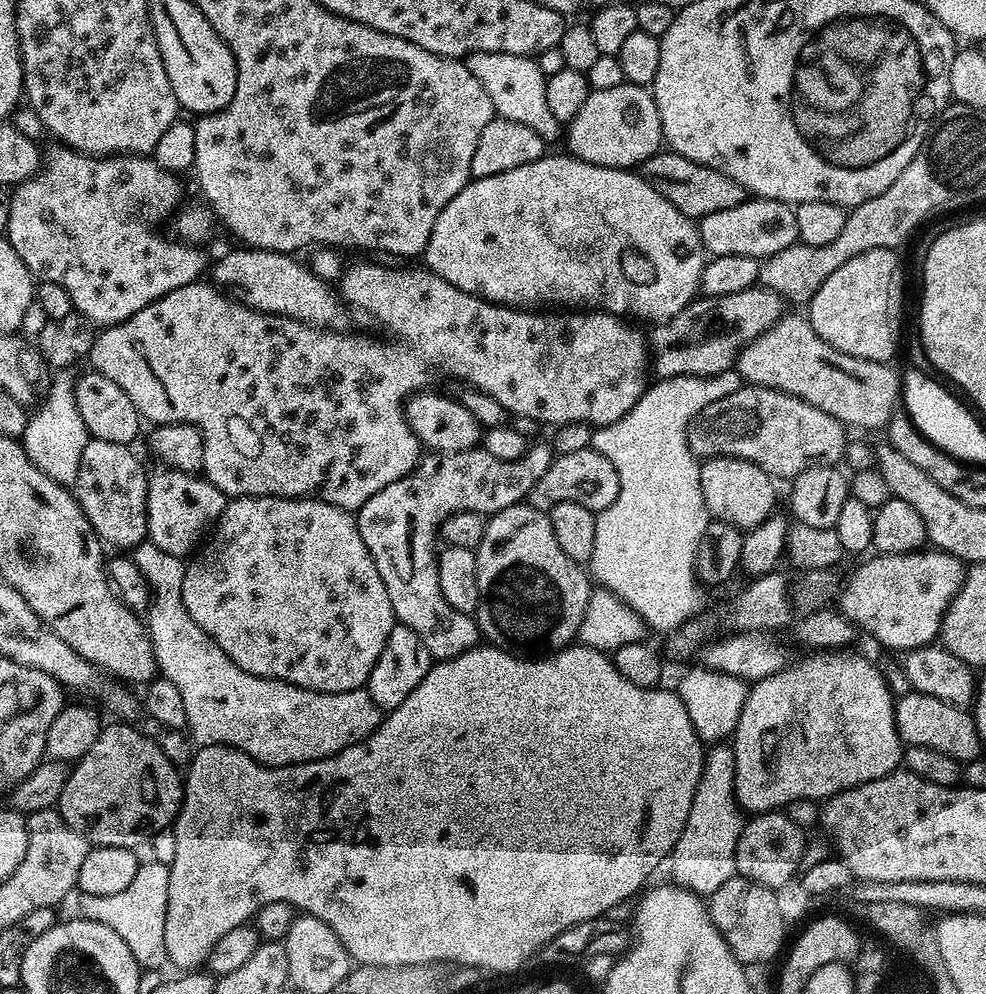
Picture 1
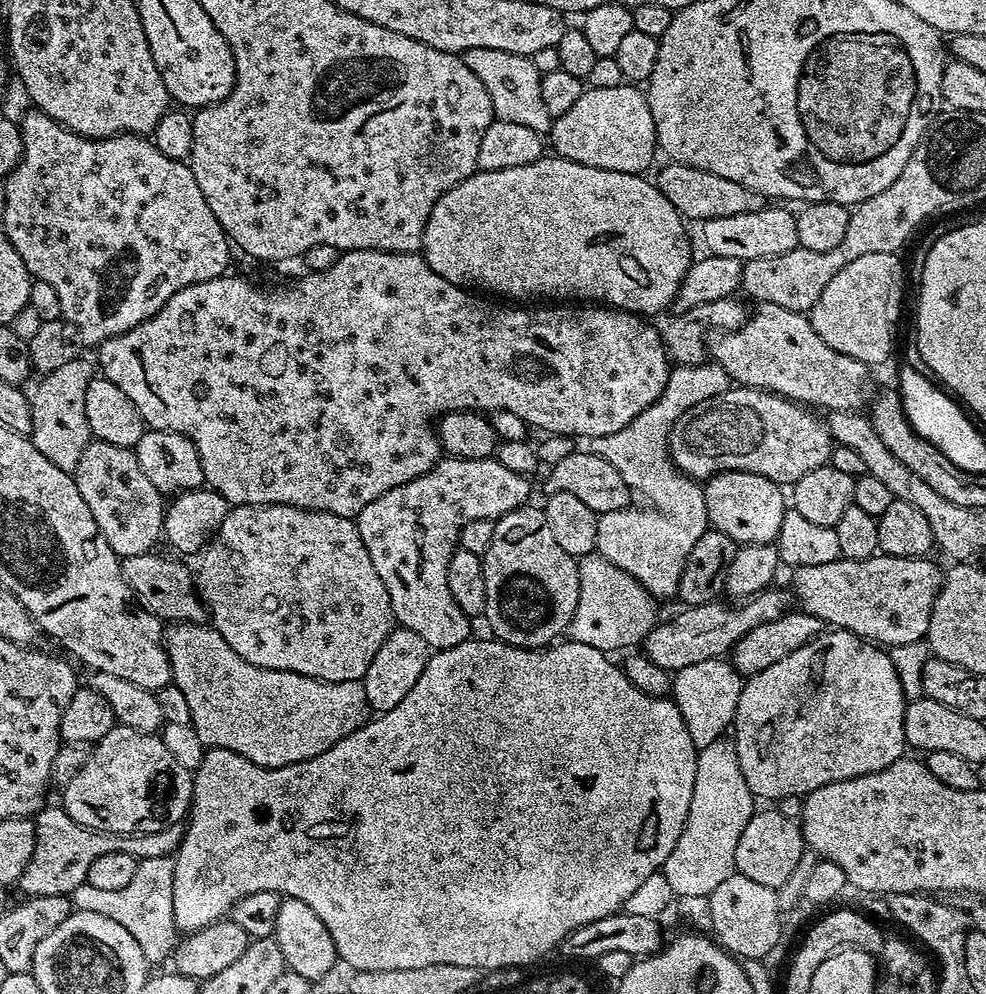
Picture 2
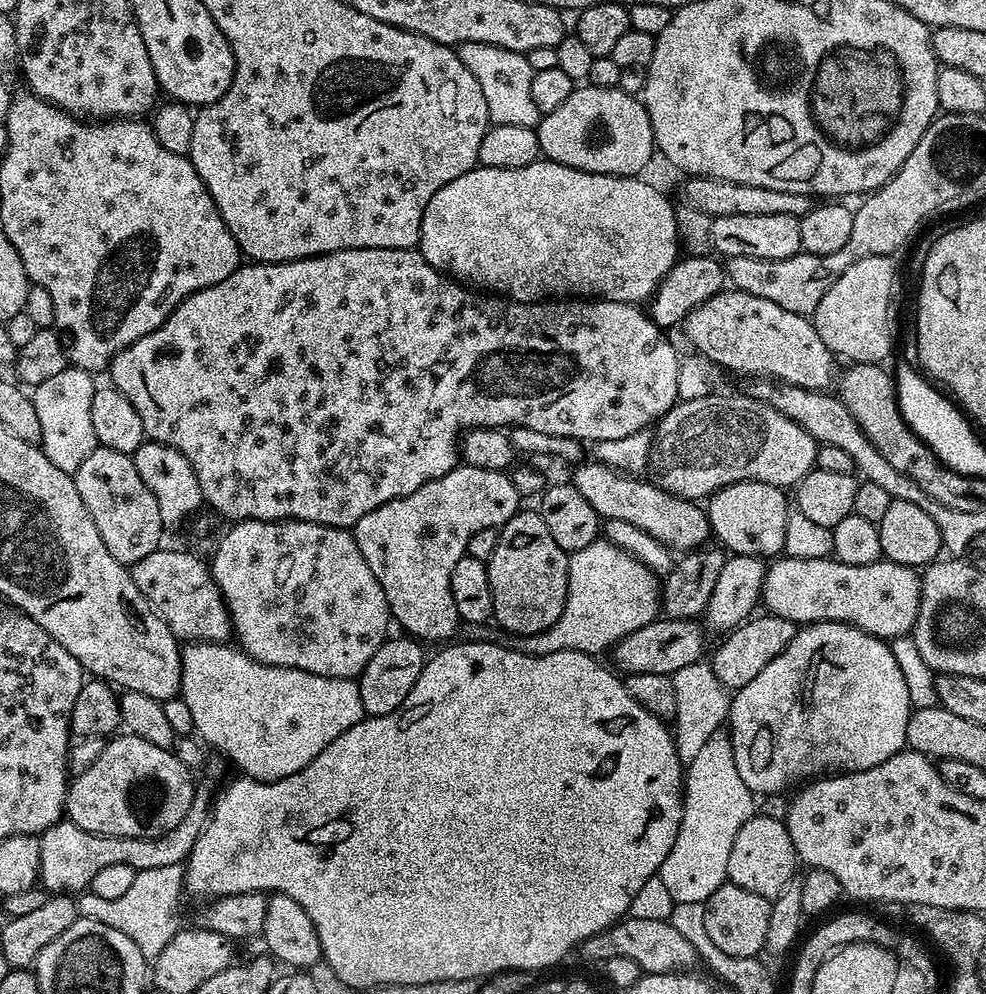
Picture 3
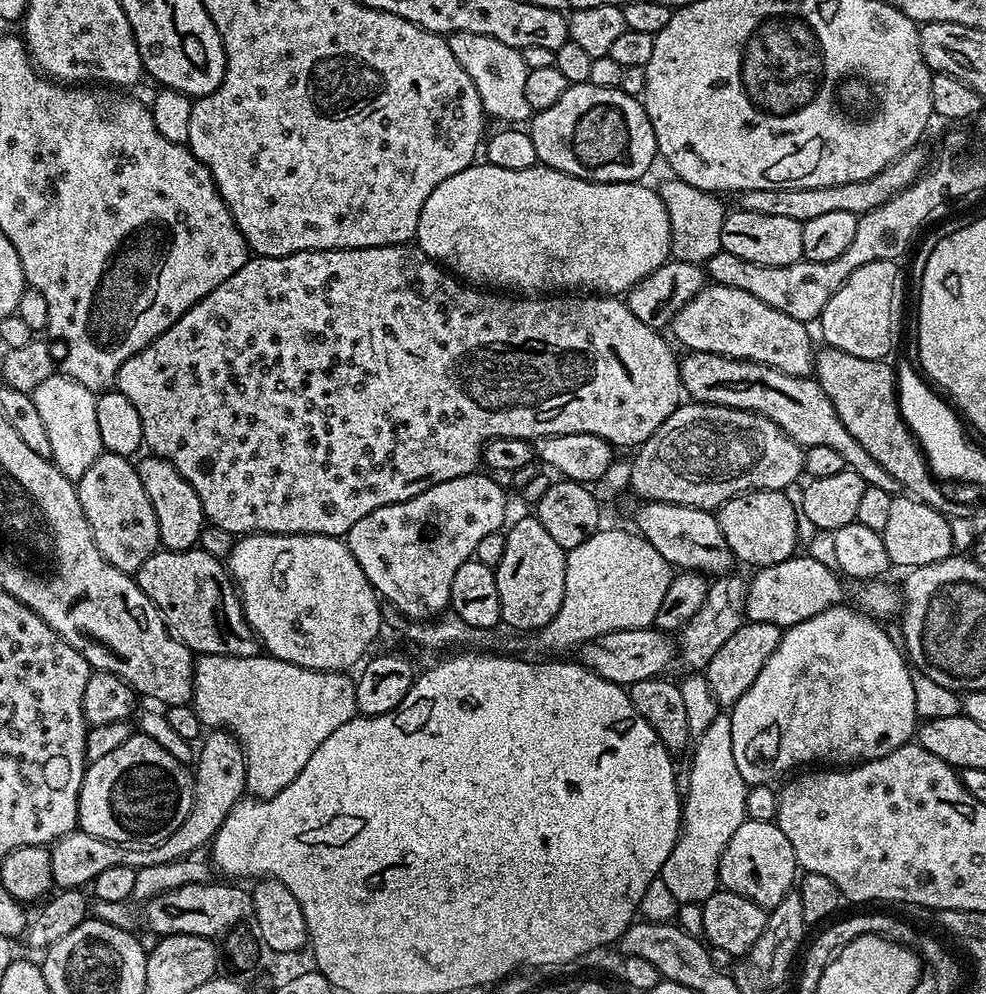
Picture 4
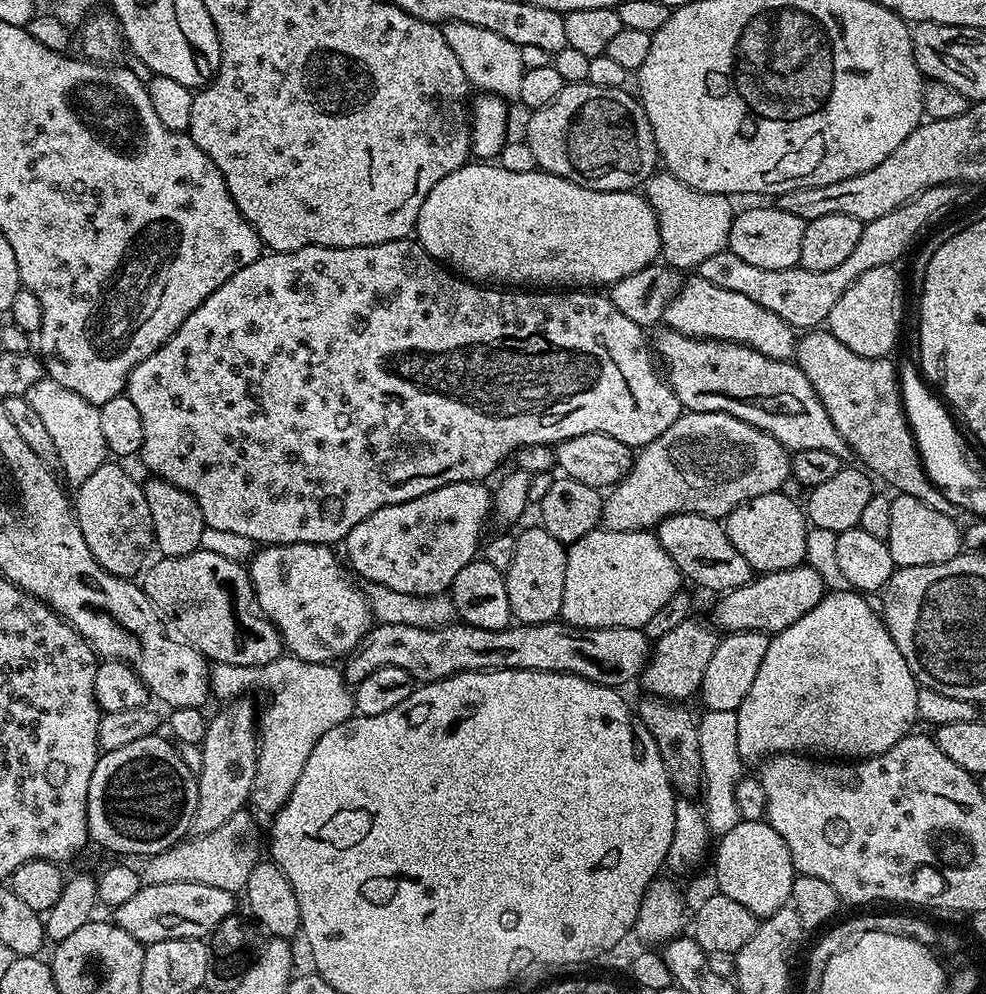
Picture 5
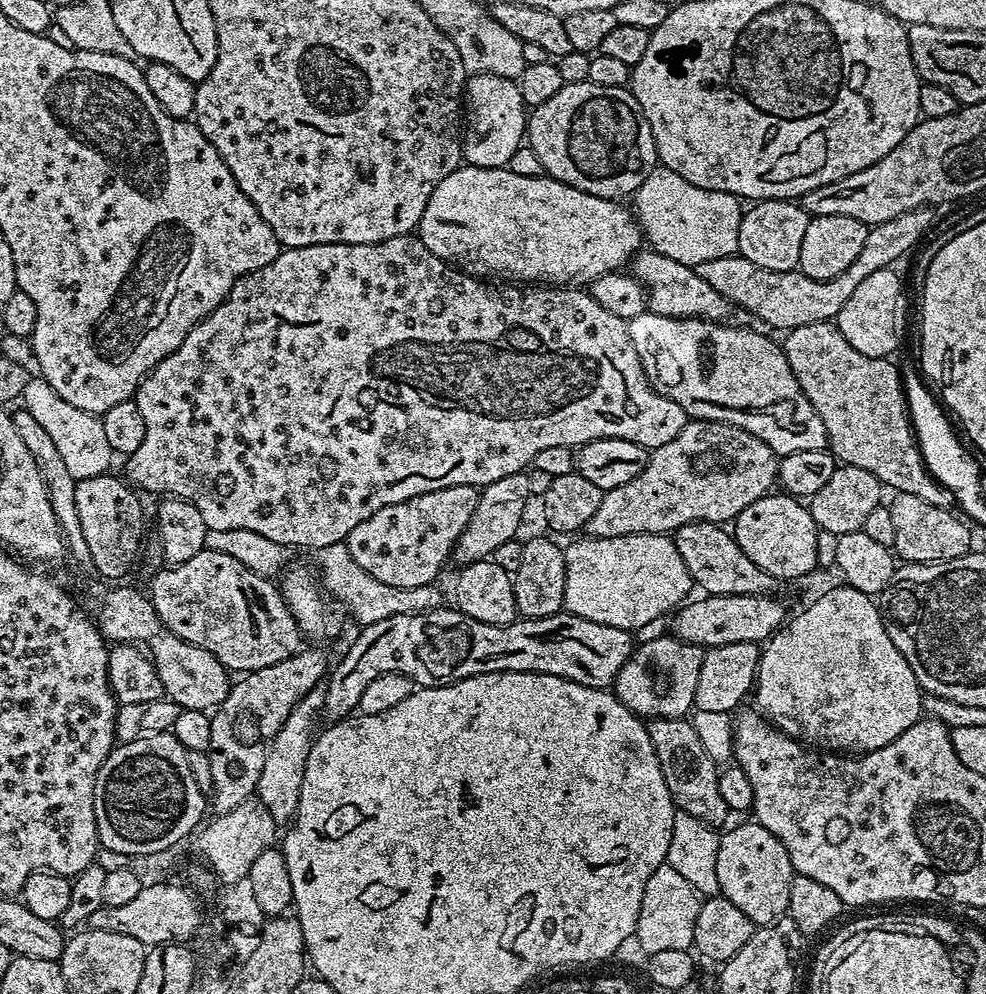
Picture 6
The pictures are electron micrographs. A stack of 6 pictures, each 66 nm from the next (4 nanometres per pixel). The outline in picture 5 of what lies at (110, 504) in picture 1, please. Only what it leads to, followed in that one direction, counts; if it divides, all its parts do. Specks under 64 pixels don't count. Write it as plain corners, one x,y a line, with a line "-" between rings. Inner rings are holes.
116,462
98,466
98,470
94,470
94,474
75,489
76,521
98,566
115,576
136,578
145,567
144,555
154,548
154,518
150,514
150,506
146,506
141,481
136,481
126,469
112,463

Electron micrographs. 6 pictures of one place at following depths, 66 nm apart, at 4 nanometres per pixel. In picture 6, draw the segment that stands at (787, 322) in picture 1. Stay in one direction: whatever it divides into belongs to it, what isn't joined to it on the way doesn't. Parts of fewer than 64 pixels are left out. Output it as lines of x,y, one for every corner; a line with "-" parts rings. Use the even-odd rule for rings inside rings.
641,250
630,261
630,275
643,284
648,293
647,311
670,318
702,318
721,322
729,319
728,300
722,298
714,286
698,278
693,265
674,262
674,258
666,258
651,250

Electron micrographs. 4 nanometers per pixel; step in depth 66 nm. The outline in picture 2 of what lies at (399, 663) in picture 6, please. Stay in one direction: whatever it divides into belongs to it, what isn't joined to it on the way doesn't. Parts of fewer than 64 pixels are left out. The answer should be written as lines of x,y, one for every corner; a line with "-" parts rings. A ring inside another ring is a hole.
769,586
758,595
735,606
731,603
728,605
724,604
725,602
713,602
693,608
681,607
679,609
681,612
673,620
668,620
665,624
664,621
657,623
656,627
650,630
642,645
643,655
647,656
654,665
671,674
686,666
694,666
698,662
723,657
731,653
733,646
743,636
750,634
754,626
762,626
762,622
774,622
774,618
789,611
790,600
787,595
785,596
776,589
776,586

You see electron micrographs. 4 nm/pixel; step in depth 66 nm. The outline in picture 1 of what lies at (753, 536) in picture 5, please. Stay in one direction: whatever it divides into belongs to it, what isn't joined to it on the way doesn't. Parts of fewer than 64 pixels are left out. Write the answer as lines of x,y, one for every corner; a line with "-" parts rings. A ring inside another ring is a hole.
709,456
700,464
700,481
709,517
733,524
738,529
747,530
758,526
777,507
777,481
766,474
766,470
754,466
754,462
729,456

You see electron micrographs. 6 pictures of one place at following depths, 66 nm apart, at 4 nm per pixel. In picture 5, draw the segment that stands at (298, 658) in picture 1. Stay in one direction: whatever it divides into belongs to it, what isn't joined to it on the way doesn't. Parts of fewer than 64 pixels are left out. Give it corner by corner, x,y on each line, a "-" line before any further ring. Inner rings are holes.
270,544
261,547
259,551
253,555
250,563
247,565
248,576
252,579
252,588
256,592
256,601
260,603
260,609
262,609
265,616
268,617
268,621
280,632
283,647
287,649
291,655
298,657
299,660
305,660
311,664
326,664
339,661
339,656
341,656
341,658
347,657
356,649
362,637
374,627
372,607
368,605
367,595
365,595
361,589
360,592
356,589
355,582
357,583
357,581
350,575
349,569
345,567
342,560
342,565
340,565
339,558
332,552
335,551
327,544

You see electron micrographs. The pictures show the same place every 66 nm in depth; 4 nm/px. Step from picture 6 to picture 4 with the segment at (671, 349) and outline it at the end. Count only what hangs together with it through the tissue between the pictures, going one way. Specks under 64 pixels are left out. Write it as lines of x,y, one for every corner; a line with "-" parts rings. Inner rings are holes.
688,352
685,357
685,360
683,357
679,361
680,383
683,391
692,395
689,397
693,401
761,412
804,448
823,444
831,446
841,455
845,469
856,472
858,478
865,480
868,486
893,494
901,491
902,485
890,474
886,474
886,469
878,466
874,458
870,458
870,453
858,443
858,438
854,438
854,434
846,430
842,418
838,416
838,410
834,410
830,398
826,398
822,386
815,378
791,376
753,360
735,360
709,352

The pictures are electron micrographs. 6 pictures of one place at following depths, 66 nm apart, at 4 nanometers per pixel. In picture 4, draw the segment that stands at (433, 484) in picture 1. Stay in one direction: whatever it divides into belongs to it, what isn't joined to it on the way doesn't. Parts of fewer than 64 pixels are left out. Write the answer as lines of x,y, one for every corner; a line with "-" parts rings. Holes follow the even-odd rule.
480,470
450,478
450,482
438,482
438,486
430,486
430,490
422,490
422,494
406,502
382,506
366,514
362,522
354,522
346,539
354,558
358,558
358,566
362,566
362,574
370,578
377,593
391,607
397,608
409,620
427,622
441,615
451,605
452,583
454,574
458,574
458,566
475,557
478,542
482,542
486,534
494,534
505,527
508,496
495,478

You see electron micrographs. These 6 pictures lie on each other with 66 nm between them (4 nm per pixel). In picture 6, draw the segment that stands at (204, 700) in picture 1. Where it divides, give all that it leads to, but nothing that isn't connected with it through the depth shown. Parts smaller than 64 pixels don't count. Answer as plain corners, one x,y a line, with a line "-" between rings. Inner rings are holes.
313,690
309,692
308,695
296,705
294,711
288,715
286,722
282,726
282,730
278,730
274,742
268,748
266,766
262,766
262,778
258,778
258,786
256,787
255,795
260,798
262,804
266,806
266,809
273,815
277,825
287,825
289,821
295,817
298,806
300,805
302,778
306,774
306,758
308,757
308,749
311,748
314,739
314,731
312,732
312,727
316,724
316,715
318,717
321,715
323,706
323,691

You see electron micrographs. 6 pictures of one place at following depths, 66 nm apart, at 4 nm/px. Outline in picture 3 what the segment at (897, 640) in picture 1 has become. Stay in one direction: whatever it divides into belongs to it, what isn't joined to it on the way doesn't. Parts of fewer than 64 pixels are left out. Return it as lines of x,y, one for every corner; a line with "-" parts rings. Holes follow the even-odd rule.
784,554
768,564
762,604
763,607
768,607
765,609
771,615
786,618
797,626
822,622
853,624
855,628
860,628
871,636
878,636
892,642
895,636
907,637
916,626
920,609
920,577
921,573
917,569
907,568
883,558
866,566
850,566
846,562
827,556
794,558

